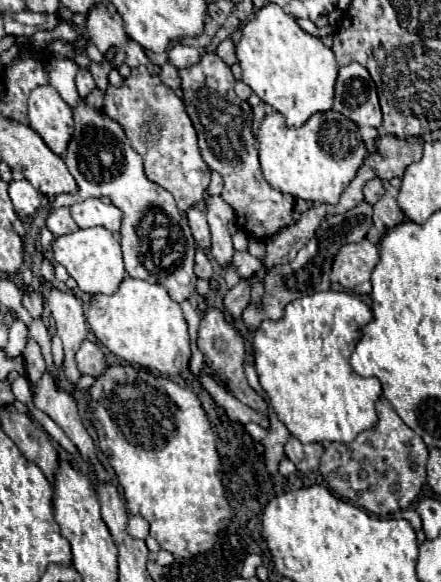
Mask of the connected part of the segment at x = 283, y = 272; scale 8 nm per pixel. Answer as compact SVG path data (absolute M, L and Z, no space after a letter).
M359 202L355 208L343 212L343 214L327 214L321 222L321 226L317 228L315 236L299 250L297 258L285 266L277 266L271 268L265 276L265 298L261 302L261 308L257 306L247 306L243 312L243 320L247 324L247 328L255 330L263 318L269 320L279 320L283 316L283 308L291 302L297 300L299 296L309 296L311 292L323 292L329 290L331 286L331 264L333 258L337 256L339 248L343 244L353 244L359 240L365 240L369 234L369 228L373 226L373 206L367 202Z

